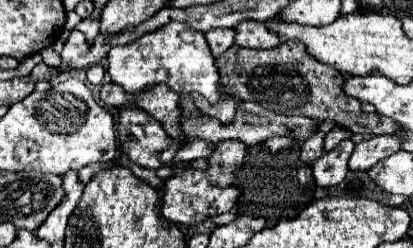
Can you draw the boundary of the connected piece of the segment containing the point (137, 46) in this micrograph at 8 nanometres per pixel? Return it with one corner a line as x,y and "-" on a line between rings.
168,22
166,26
150,34
144,34
142,38
130,44
112,48
108,52
108,74
112,82
122,86
124,92
128,94
138,94
150,86
166,84
170,90
180,94
184,116
200,116
192,102
194,92
198,92
206,100
216,100
216,102
220,102
220,98
226,96
222,92
224,84
220,82
216,60
210,54
204,34
190,30
190,26
182,22

